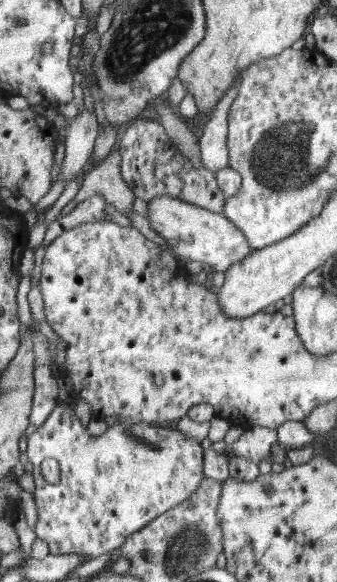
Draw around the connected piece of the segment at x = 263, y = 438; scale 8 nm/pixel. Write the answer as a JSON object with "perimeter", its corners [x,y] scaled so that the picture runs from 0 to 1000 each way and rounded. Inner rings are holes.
{"perimeter":[[[757,732],[724,741],[682,768],[691,784],[739,787],[774,797],[786,789],[804,792],[804,770],[822,763],[822,756],[819,737]]]}

